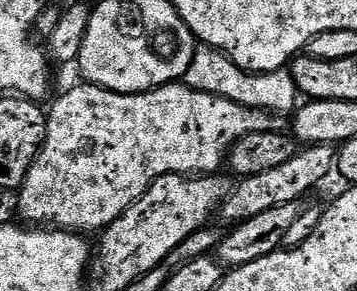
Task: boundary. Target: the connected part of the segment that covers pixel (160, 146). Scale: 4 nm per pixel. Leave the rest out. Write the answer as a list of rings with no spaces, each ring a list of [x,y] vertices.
[[[80,83],[74,89],[69,89],[53,106],[48,106],[47,120],[45,122],[45,141],[41,144],[39,155],[35,163],[31,163],[31,171],[27,171],[27,179],[23,184],[17,197],[17,209],[21,212],[20,220],[25,223],[36,223],[41,227],[52,227],[70,233],[82,235],[96,234],[109,228],[109,224],[123,211],[127,211],[136,203],[143,194],[154,185],[163,175],[168,173],[184,173],[186,175],[213,175],[218,172],[220,165],[226,164],[229,150],[243,135],[251,135],[255,131],[281,131],[286,128],[287,121],[284,116],[274,115],[266,109],[252,109],[243,107],[231,99],[223,99],[219,95],[211,95],[203,91],[195,91],[190,85],[184,83],[174,83],[171,85],[160,85],[158,89],[152,89],[146,93],[116,93],[110,89],[104,89],[98,85]]]

